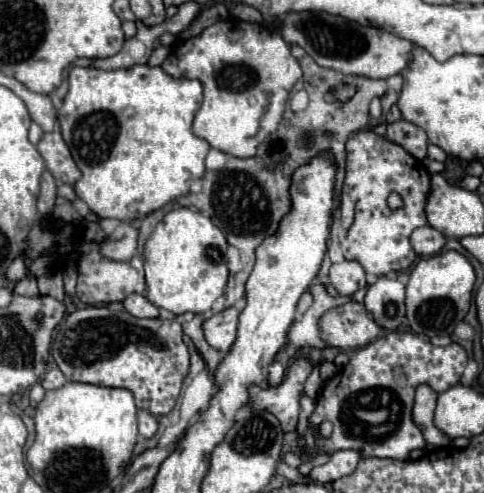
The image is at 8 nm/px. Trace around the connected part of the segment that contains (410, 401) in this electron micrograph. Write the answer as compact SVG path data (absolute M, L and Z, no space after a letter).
M400 331L378 337L354 351L350 363L322 387L310 425L314 427L328 419L334 431L330 439L316 439L316 445L326 453L356 449L362 457L406 459L410 451L426 445L422 431L412 419L416 387L428 383L438 394L448 390L460 381L466 361L468 355L458 343L436 347L416 333Z

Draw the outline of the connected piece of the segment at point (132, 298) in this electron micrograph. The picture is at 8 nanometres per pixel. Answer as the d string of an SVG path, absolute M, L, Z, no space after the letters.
M128 295L124 301L124 309L134 317L158 317L158 307L152 305L144 295Z

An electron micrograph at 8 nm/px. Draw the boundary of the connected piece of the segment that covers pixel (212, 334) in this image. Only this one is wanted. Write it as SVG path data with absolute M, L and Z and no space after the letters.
M228 307L228 309L220 311L218 315L206 319L206 323L204 323L206 341L214 349L218 349L222 355L226 355L230 351L230 347L234 345L236 331L238 331L238 315L240 315L238 307Z

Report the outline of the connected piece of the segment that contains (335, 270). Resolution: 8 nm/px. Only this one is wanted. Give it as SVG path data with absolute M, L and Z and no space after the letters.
M342 261L330 267L330 283L340 295L352 295L366 287L366 273L356 261Z

